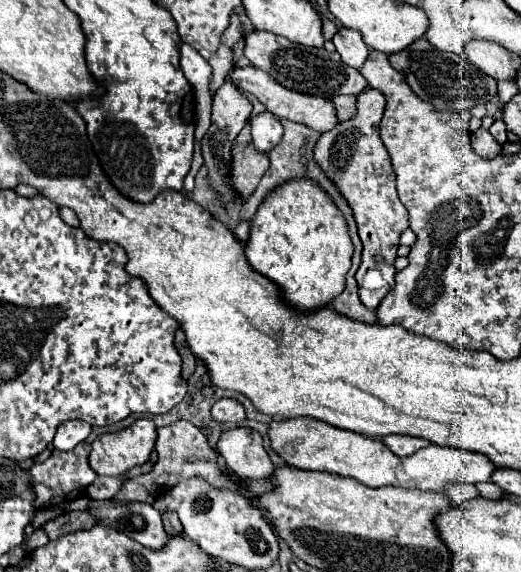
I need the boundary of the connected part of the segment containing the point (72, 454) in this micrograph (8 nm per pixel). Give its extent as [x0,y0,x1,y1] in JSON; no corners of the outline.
[30,441,96,509]

